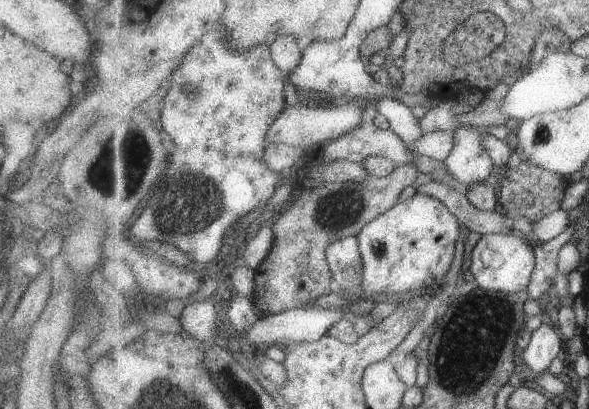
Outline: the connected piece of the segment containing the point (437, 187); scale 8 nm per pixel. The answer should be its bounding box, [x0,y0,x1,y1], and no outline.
[415,180,512,236]

